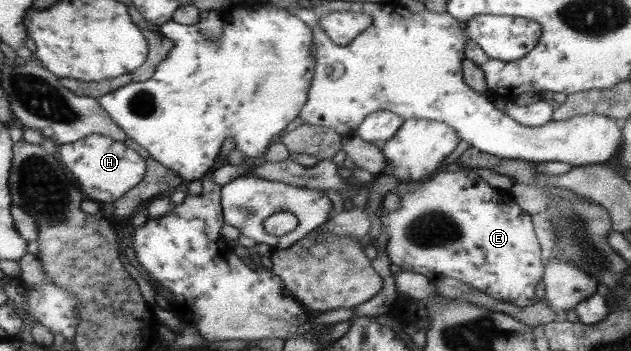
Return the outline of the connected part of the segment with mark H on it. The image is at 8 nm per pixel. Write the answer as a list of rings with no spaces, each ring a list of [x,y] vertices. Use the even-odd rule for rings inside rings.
[[[93,134],[75,143],[63,144],[58,155],[63,158],[64,165],[79,178],[89,199],[99,199],[103,203],[119,202],[119,199],[129,194],[146,178],[148,172],[148,159],[139,151],[125,145],[125,142],[101,134]]]

